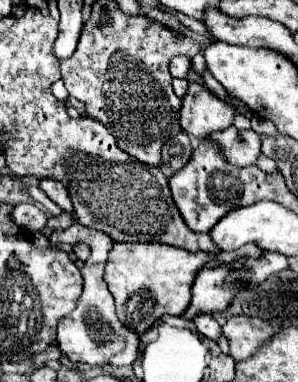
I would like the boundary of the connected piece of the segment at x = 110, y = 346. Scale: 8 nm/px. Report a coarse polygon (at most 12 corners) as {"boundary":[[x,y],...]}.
{"boundary":[[71,224],[51,242],[87,242],[77,308],[59,320],[75,364],[129,366],[139,338],[115,318],[103,266],[111,238]]}

